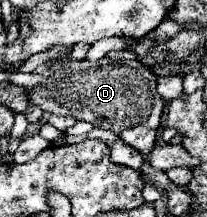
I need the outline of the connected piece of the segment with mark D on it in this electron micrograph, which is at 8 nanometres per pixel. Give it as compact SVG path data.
M60 59L50 61L54 73L36 89L30 91L30 101L42 111L72 115L80 121L88 121L94 127L114 131L124 143L138 149L142 155L154 145L156 129L160 125L164 101L156 93L156 75L144 69L138 61L78 61L62 67Z

